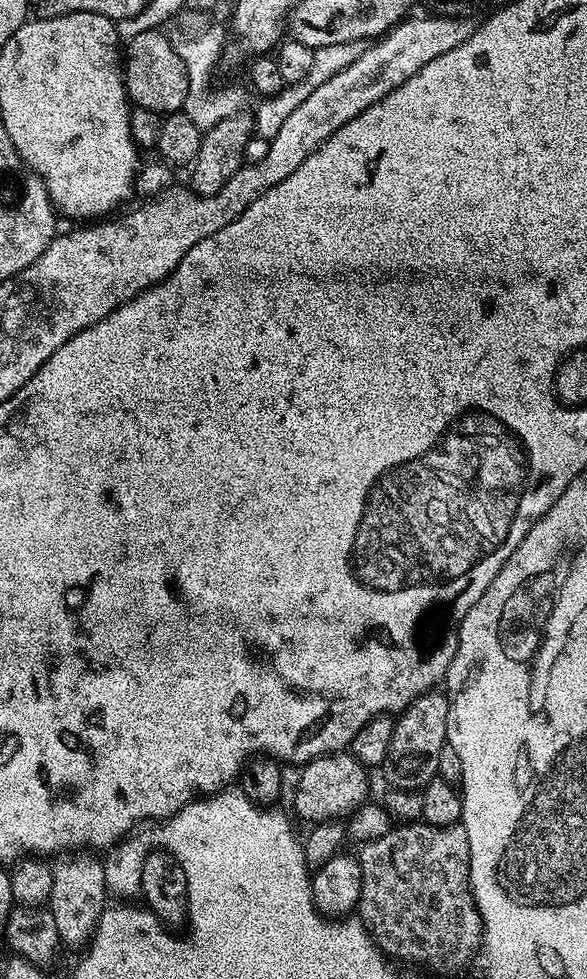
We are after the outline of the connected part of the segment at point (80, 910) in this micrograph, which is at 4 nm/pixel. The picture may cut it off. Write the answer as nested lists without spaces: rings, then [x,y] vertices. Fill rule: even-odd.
[[[72,854],[60,865],[52,868],[52,889],[50,898],[46,905],[47,911],[51,913],[54,926],[57,928],[59,943],[87,945],[91,940],[97,924],[100,923],[100,916],[106,907],[106,891],[104,887],[104,865],[92,854]]]

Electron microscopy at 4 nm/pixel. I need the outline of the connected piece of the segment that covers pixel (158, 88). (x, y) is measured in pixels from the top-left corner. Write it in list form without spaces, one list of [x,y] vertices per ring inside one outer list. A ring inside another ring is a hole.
[[[159,29],[143,31],[129,39],[124,66],[125,87],[129,99],[140,108],[169,114],[181,111],[189,94],[189,76],[178,54],[175,43],[168,40]]]

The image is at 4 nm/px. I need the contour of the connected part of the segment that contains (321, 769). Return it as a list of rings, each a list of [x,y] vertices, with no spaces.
[[[347,751],[319,756],[303,765],[301,772],[304,773],[296,784],[296,812],[304,820],[336,822],[344,818],[340,816],[351,817],[369,799],[369,769]]]

